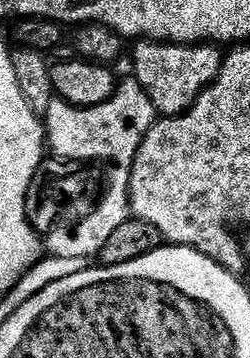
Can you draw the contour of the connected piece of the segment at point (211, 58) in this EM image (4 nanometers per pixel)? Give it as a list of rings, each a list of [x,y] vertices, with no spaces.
[[[140,40],[132,50],[131,73],[146,88],[157,115],[179,116],[185,114],[207,86],[215,82],[224,63],[224,54],[216,44],[177,46],[166,42]]]

